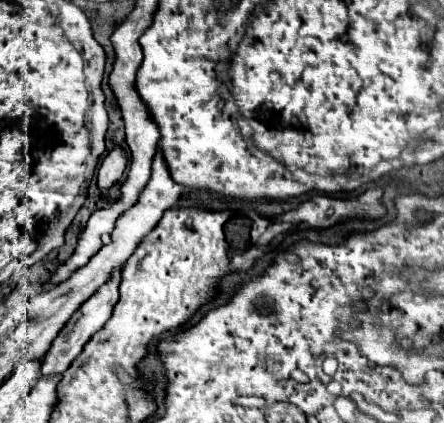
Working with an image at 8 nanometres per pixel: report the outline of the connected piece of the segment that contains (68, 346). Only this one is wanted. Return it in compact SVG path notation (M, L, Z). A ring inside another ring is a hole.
M121 267L119 269L115 269L113 273L111 273L111 277L109 277L109 281L105 283L105 285L101 285L99 289L97 289L97 293L93 293L77 311L75 311L75 315L69 319L69 323L65 325L65 329L61 329L61 333L55 337L55 341L53 341L53 345L51 345L51 349L49 349L49 355L45 355L43 357L43 361L41 361L41 373L43 375L53 375L53 373L63 373L67 367L69 367L69 363L83 351L83 345L89 341L89 337L93 335L93 333L97 333L105 323L107 323L107 319L111 317L111 311L113 311L113 307L115 307L115 303L119 301L119 281L121 281Z

